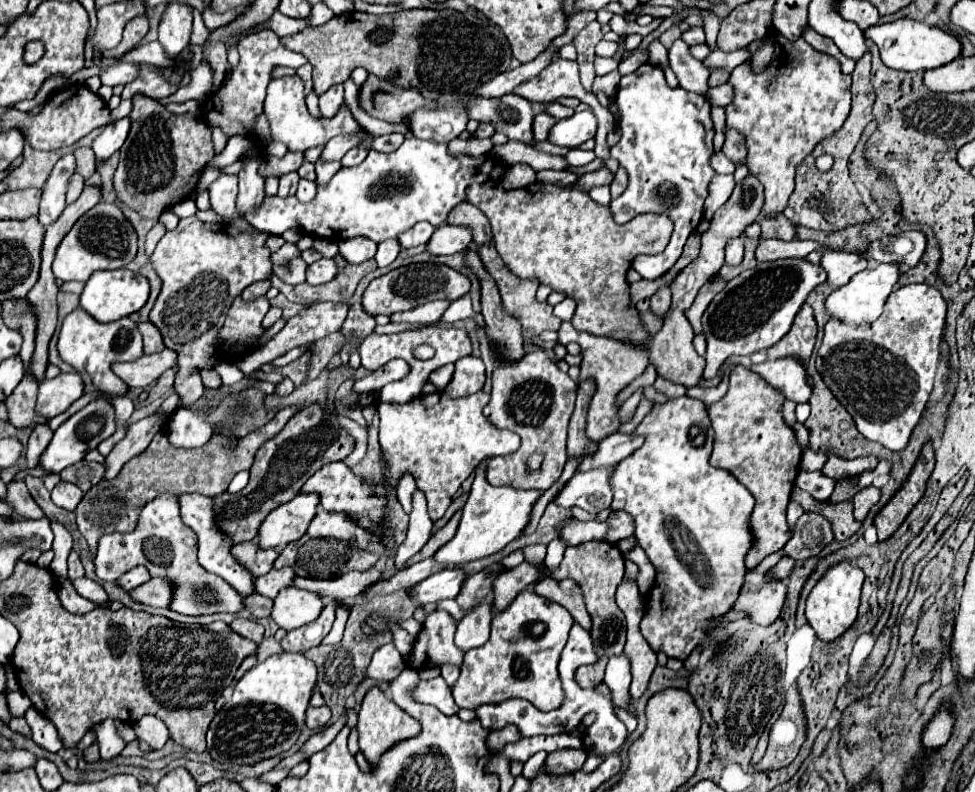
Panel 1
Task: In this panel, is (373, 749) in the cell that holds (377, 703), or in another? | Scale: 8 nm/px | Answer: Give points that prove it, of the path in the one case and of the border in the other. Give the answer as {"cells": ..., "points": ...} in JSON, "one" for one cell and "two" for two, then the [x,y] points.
{"cells":"one","points":[[387,726]]}

